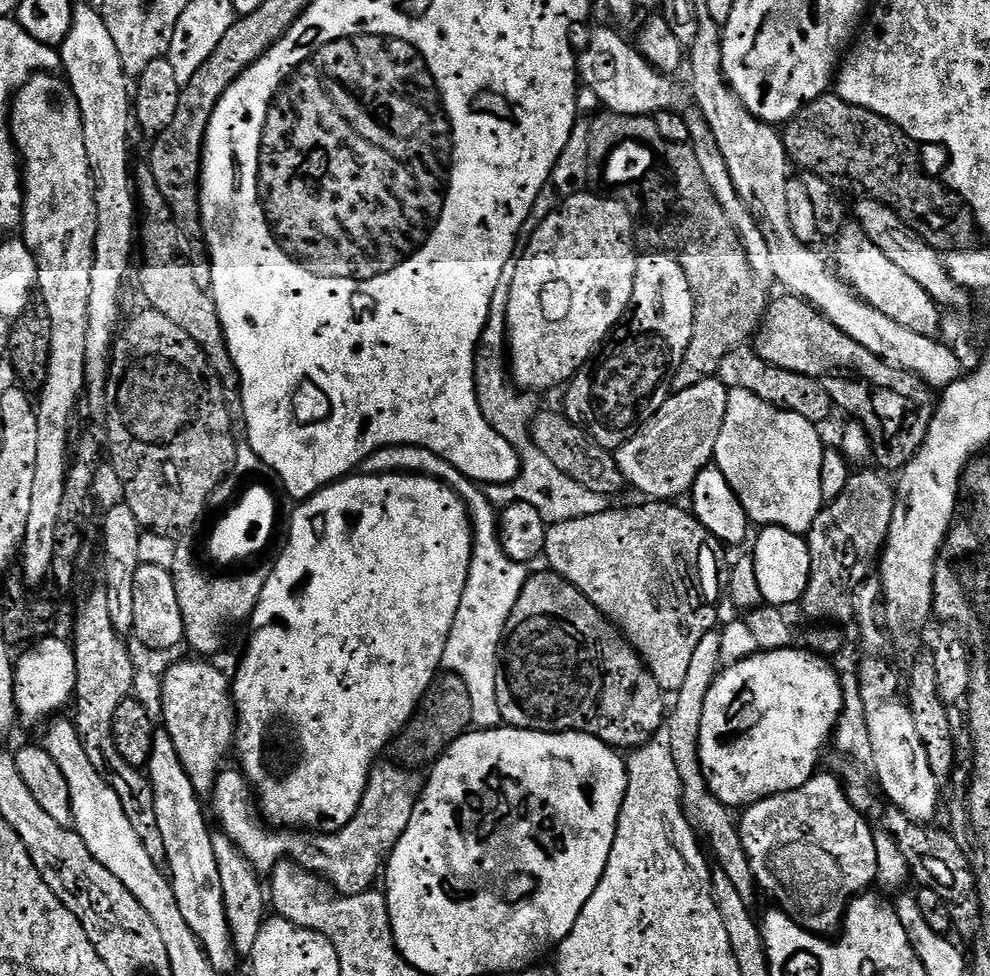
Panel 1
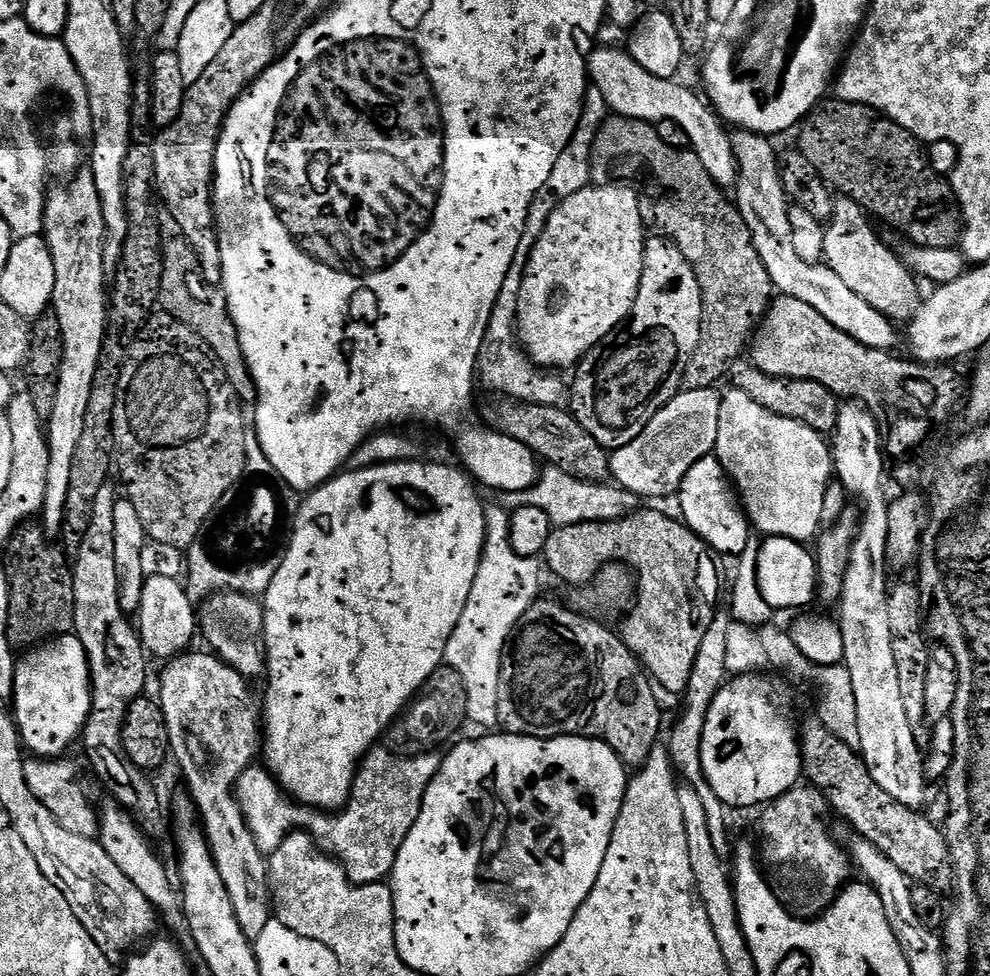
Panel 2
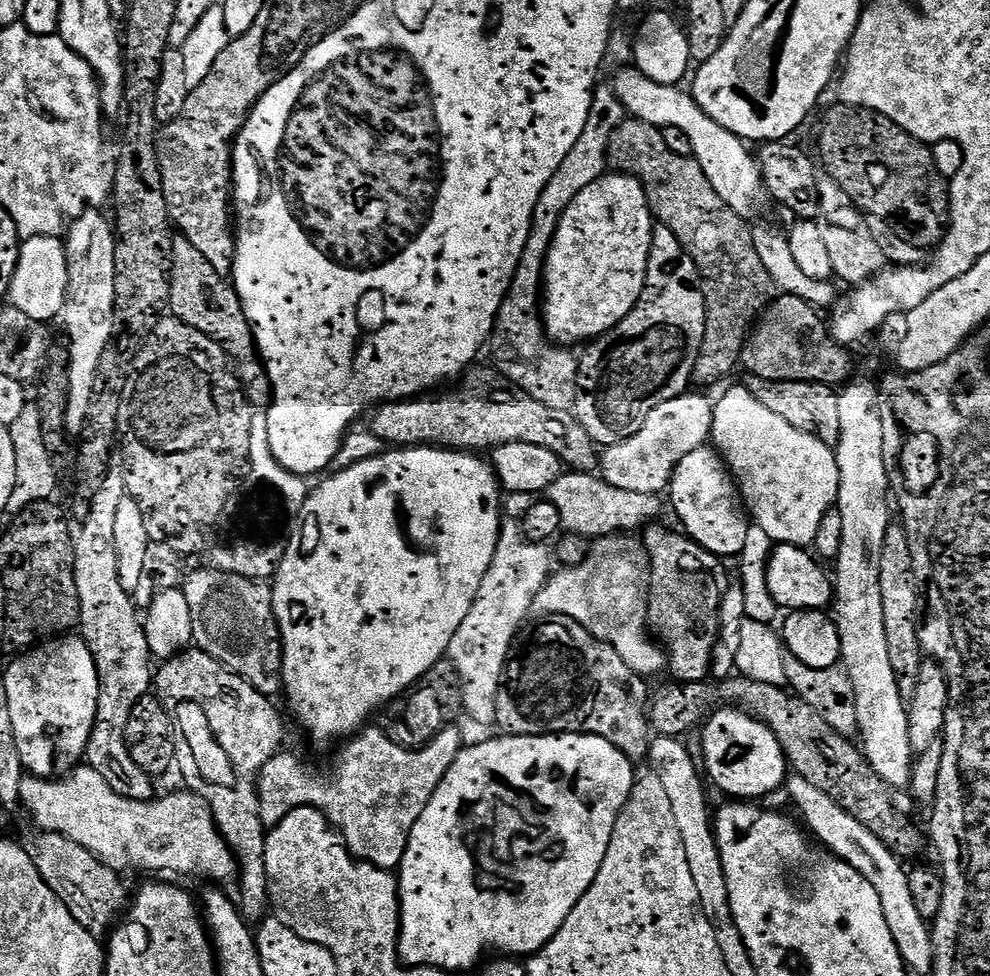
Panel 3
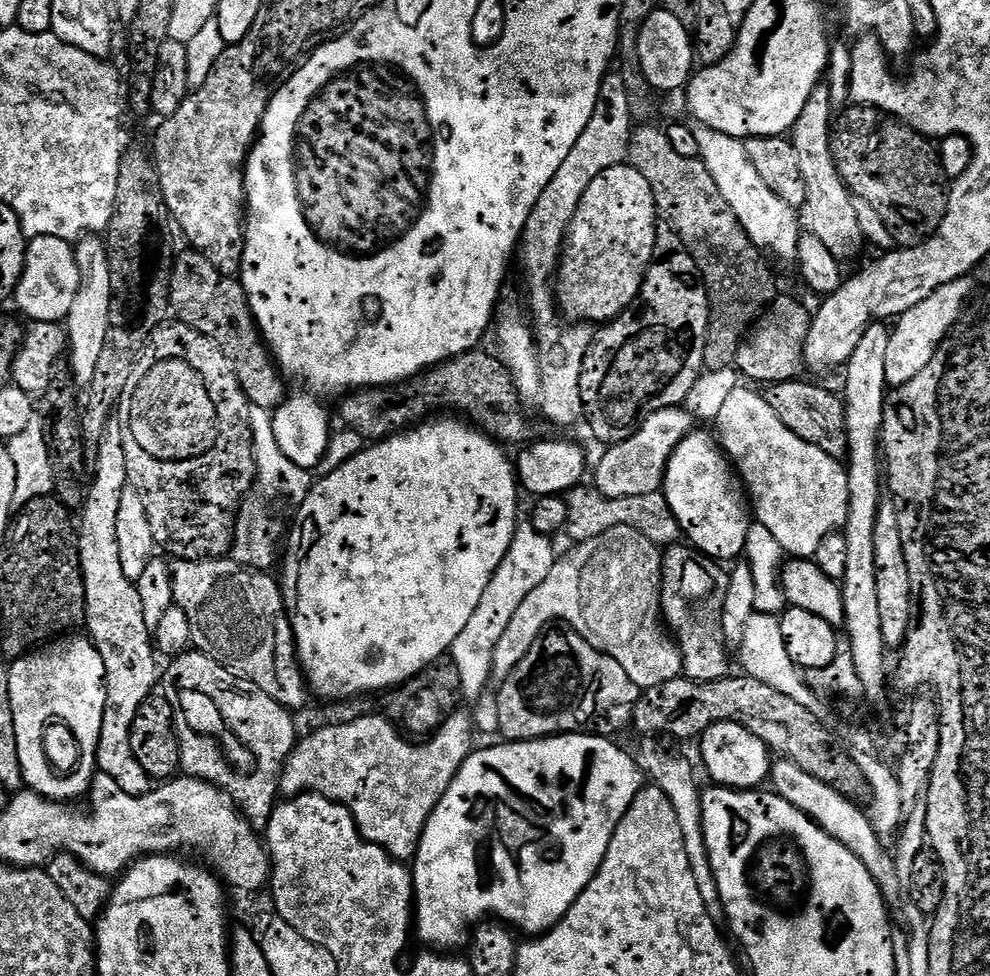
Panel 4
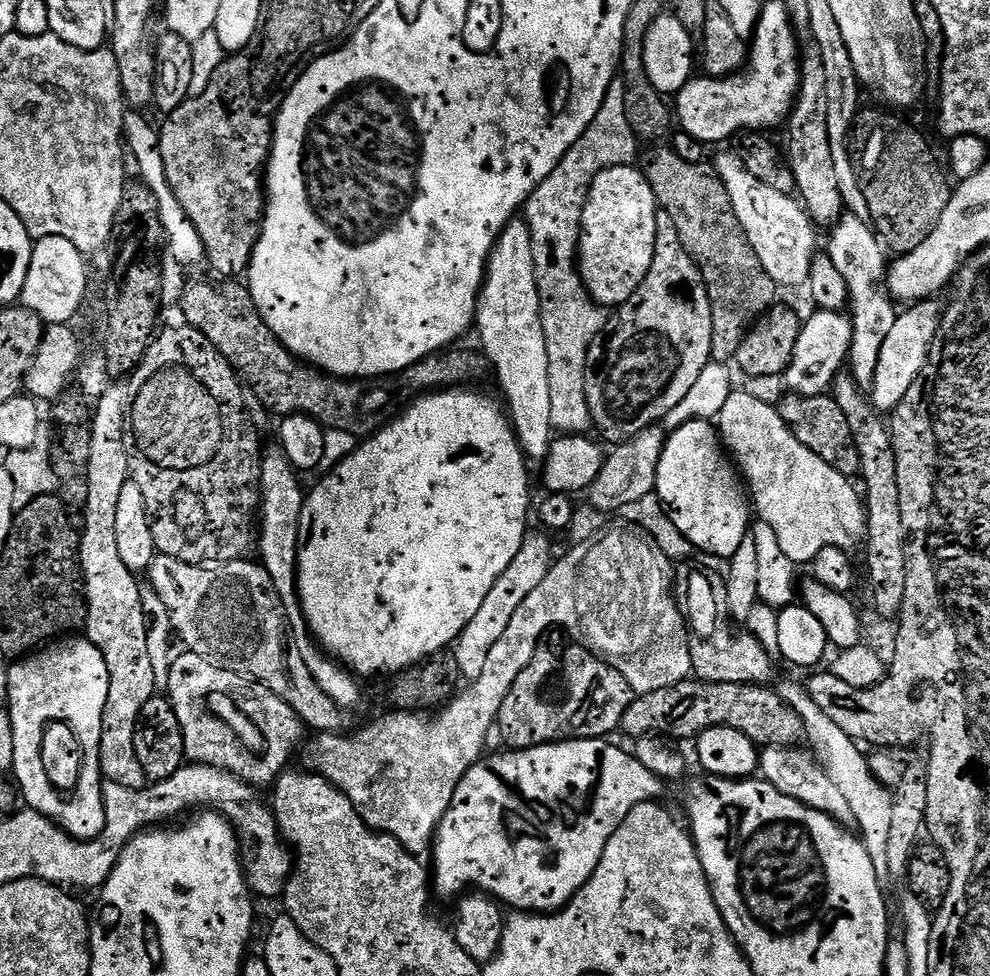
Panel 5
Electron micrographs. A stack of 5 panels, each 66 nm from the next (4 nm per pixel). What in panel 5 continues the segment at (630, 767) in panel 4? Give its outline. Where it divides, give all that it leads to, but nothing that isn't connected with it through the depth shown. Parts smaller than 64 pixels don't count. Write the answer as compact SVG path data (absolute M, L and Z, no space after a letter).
M604 738L595 740L562 740L559 744L543 744L537 748L522 748L519 750L501 751L501 756L485 755L477 764L462 778L442 822L436 828L436 834L430 849L432 856L432 868L430 864L430 876L434 881L434 888L444 896L459 897L469 890L479 890L487 894L501 905L509 904L516 912L530 912L533 914L551 914L559 912L564 905L569 904L582 890L582 886L594 874L602 854L606 850L606 842L622 826L626 814L639 804L656 802L661 799L666 788L665 781L654 775L631 751L623 752L616 744L607 744Z

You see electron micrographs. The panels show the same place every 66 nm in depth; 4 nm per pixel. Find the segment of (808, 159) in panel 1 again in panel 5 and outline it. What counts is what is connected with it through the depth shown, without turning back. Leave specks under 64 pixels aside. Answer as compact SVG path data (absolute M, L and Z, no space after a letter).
M864 110L852 129L850 151L876 235L893 253L918 250L930 238L930 230L938 226L954 191L953 185L948 185L949 173L942 164L940 169L927 138L896 116Z

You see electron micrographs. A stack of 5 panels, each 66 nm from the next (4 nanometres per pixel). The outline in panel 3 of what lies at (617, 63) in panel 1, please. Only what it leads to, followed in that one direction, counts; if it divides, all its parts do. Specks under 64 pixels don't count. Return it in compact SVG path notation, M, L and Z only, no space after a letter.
M635 66L622 69L616 77L611 77L610 83L629 117L653 124L659 129L677 127L682 130L690 138L692 156L698 166L702 166L706 178L710 178L710 186L714 186L722 202L726 202L726 206L730 206L730 210L740 216L752 218L760 204L762 177L757 157L748 153L749 145L745 141L730 130L718 126L718 122L707 116L685 89L683 92L683 87L660 85L644 76Z

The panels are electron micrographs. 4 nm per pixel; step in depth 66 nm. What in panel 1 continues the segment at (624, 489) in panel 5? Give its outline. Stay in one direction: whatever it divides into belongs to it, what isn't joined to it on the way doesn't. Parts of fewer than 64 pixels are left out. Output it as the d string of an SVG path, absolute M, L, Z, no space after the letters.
M719 378L703 380L689 388L679 389L675 394L665 399L664 405L656 413L654 419L641 428L640 433L628 440L621 448L615 449L614 455L622 470L625 481L641 492L641 497L651 498L656 502L672 502L691 489L696 476L703 468L713 463L716 454L718 434L722 430L722 422L726 418L726 402L730 389Z

